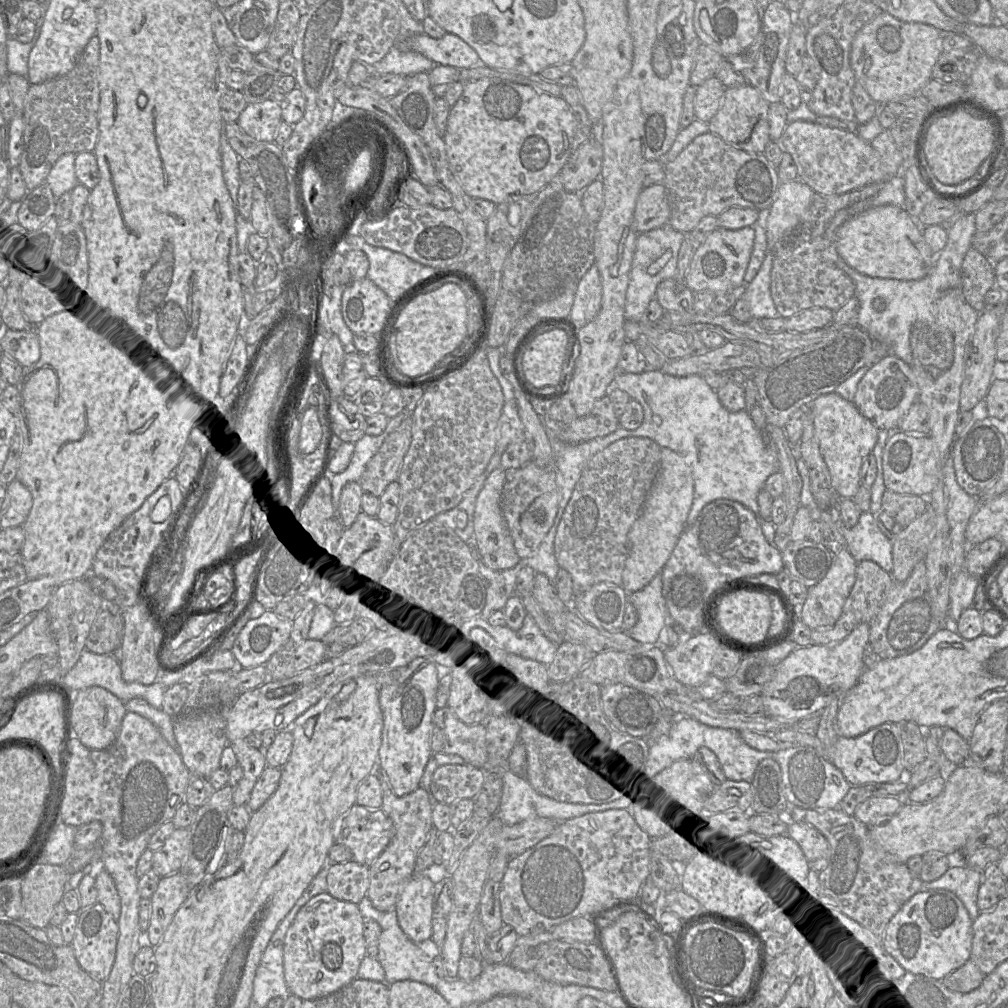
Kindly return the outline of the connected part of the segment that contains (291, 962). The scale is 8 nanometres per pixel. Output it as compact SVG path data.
M328 892L314 896L303 905L284 939L284 976L291 994L303 1000L314 999L357 978L360 963L367 955L363 925L364 917L358 904L339 900Z

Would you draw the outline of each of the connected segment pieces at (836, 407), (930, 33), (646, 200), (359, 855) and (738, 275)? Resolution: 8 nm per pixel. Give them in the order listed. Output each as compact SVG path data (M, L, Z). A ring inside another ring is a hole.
M836 392L819 396L810 405L815 436L829 470L832 486L840 498L852 499L860 487L862 463L872 453L877 442L878 428L860 413L853 402Z
M882 12L872 22L865 25L856 34L856 36L853 39L851 52L850 52L850 64L855 74L856 82L860 83L865 88L865 90L870 95L870 97L875 102L877 102L878 105L886 104L896 98L910 97L912 95L919 94L919 91L921 90L921 88L932 79L932 70L941 54L942 43L946 34L956 34L956 33L945 32L943 30L937 29L928 24L916 23L916 22L903 22L896 19L892 15L888 14L887 12Z
M662 183L643 187L633 213L634 229L643 233L666 224L670 217L668 193Z
M357 803L333 823L335 841L348 847L353 860L366 866L381 855L394 834L394 824L382 808L369 809Z
M751 226L737 230L716 228L696 249L683 283L693 292L712 291L714 293L744 283L754 239L755 231Z

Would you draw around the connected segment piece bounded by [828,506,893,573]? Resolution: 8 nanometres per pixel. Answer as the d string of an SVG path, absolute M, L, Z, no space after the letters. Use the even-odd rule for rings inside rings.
M839 506L832 507L828 512L845 539L846 549L857 563L870 560L886 572L892 572L892 541L880 530L873 513L862 512L857 524L847 528L842 521Z

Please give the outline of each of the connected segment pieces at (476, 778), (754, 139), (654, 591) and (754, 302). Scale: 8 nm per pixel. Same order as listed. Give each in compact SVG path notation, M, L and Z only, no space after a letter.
M439 765L432 775L431 791L437 802L450 805L463 798L473 798L483 786L486 771L473 765Z
M750 84L729 87L725 91L719 110L708 123L709 132L738 149L748 153L762 154L771 142L768 121L769 106L770 104L761 92Z
M661 573L657 574L644 588L627 596L637 611L638 620L626 633L641 645L654 644L660 631L666 626L668 616L662 594Z
M767 247L765 259L764 259L758 273L756 274L756 276L753 278L753 280L751 282L746 284L746 293L743 297L746 300L746 302L748 303L749 312L750 312L752 318L760 319L760 318L778 318L778 317L781 317L779 315L776 307L775 307L775 304L773 302L773 299L772 299L771 293L770 293L772 262L773 262L773 253L768 252L768 247Z

